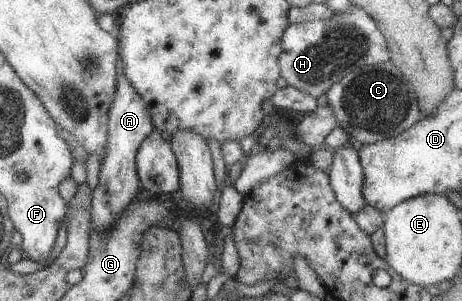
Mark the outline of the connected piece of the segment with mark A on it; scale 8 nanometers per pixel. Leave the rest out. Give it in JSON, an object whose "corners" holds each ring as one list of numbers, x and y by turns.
{"corners":[[119,54,116,92,109,110,107,155,101,164,99,185,93,190,91,202,92,231,108,228,122,216,126,207,135,198,141,197,138,194,141,190,141,180,137,173,137,152,142,141,154,130,156,126,152,122,148,103,131,86]]}

